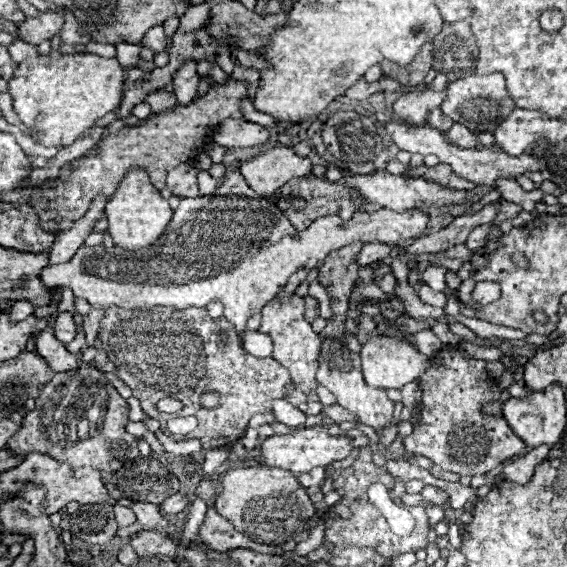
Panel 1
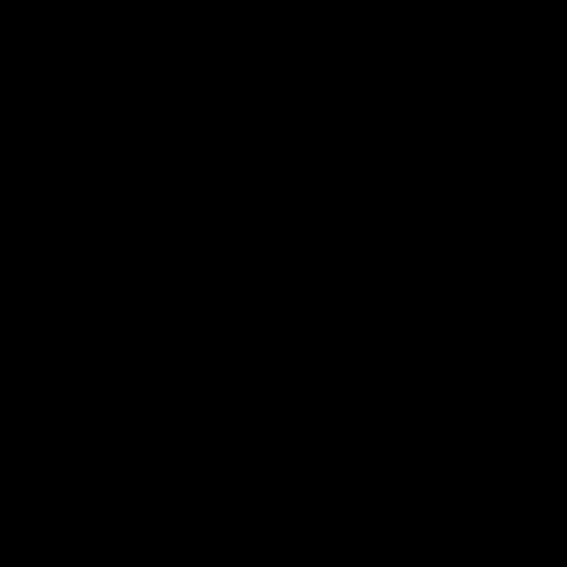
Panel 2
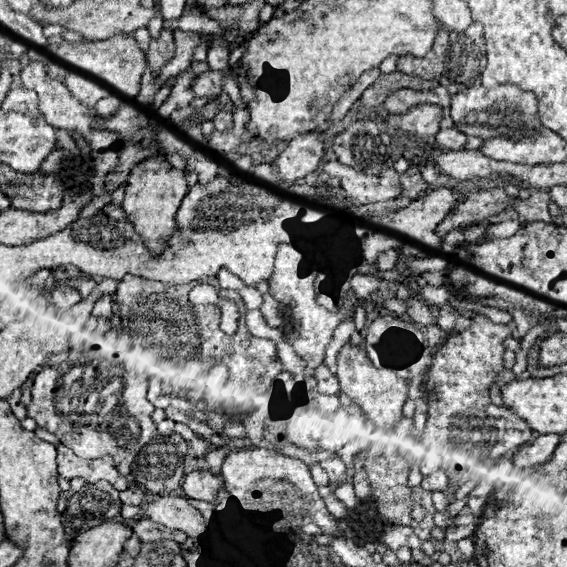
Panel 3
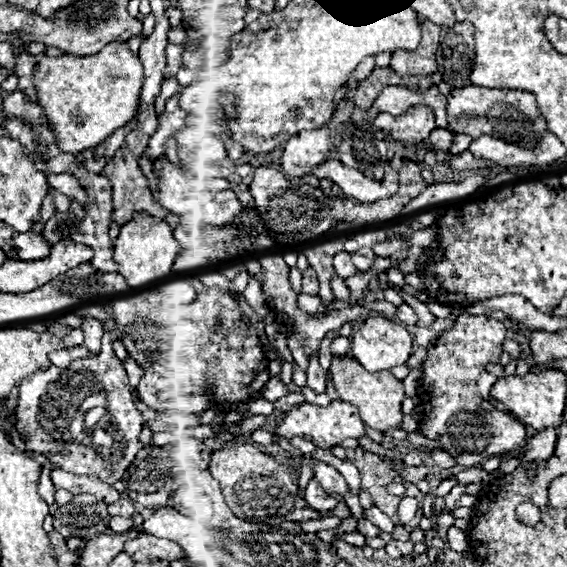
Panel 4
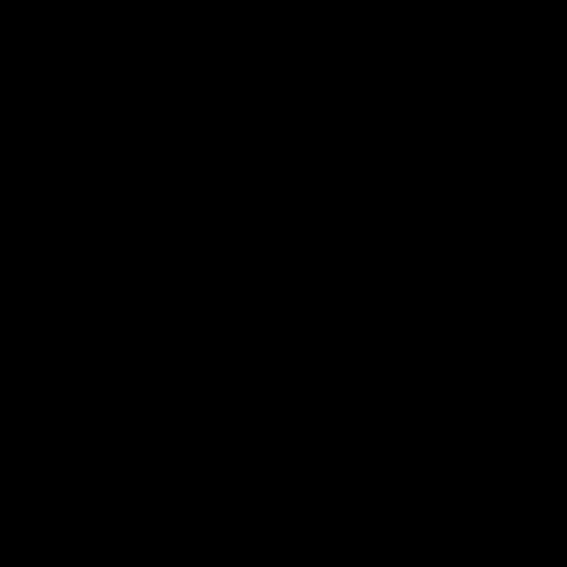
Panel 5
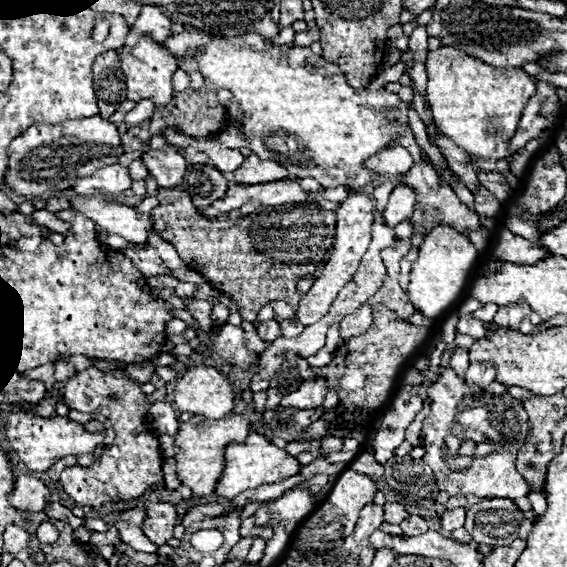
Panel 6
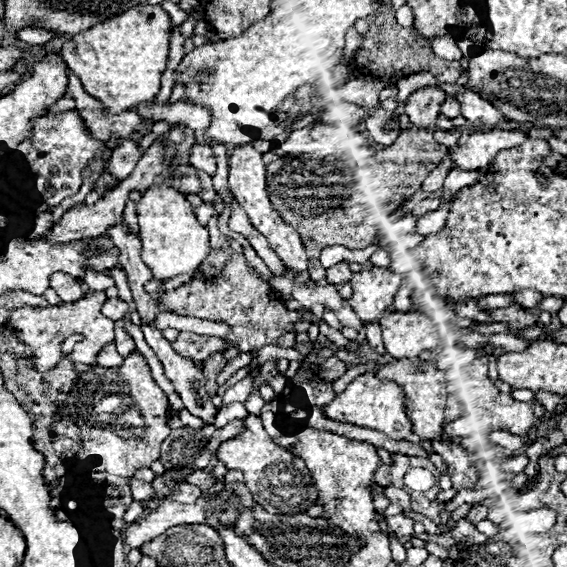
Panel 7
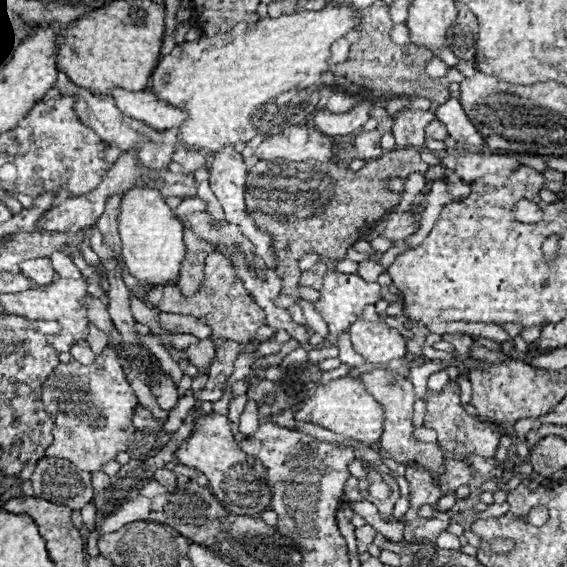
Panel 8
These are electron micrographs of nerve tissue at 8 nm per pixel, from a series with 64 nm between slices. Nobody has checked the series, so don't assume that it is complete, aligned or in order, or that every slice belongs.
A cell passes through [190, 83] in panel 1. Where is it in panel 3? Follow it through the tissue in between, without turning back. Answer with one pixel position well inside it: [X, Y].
[182, 97]

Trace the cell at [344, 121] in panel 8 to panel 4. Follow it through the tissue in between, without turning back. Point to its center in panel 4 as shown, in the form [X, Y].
[302, 153]

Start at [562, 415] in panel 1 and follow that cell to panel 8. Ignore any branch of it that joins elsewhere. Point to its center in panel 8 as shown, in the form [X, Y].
[515, 390]

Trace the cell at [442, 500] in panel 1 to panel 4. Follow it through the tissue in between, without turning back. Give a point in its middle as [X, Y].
[413, 474]

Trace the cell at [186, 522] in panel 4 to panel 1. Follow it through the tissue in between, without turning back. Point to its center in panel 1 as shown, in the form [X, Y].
[148, 515]

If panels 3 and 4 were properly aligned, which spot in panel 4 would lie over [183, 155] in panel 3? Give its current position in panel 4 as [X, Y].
[171, 208]

